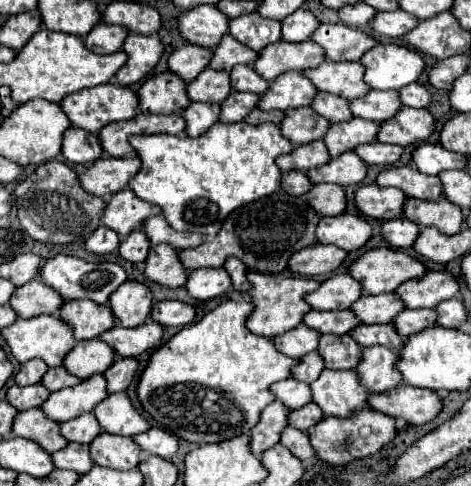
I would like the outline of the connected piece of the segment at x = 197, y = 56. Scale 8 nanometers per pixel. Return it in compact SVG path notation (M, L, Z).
M190 43L178 47L172 51L172 55L168 57L168 69L182 77L186 83L194 81L196 75L206 69L208 61L210 61L212 49L204 49L204 47L194 47Z

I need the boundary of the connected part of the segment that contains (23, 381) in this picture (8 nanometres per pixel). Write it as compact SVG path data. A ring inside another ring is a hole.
M32 359L20 367L20 371L14 375L14 381L18 381L16 385L20 385L20 387L36 385L36 383L40 383L40 379L46 371L48 371L48 367L42 359Z

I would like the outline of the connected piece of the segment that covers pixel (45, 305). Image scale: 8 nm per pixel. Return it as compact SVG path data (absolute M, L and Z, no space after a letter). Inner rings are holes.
M32 279L30 283L16 287L14 295L10 297L10 307L16 311L20 319L30 319L42 313L58 315L60 305L60 295L40 279Z

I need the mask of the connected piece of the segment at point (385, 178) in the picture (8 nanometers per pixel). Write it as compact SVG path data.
M408 165L380 171L376 183L378 187L396 187L400 191L406 191L408 197L424 201L438 201L442 197L442 183L438 183L438 177L422 175Z

